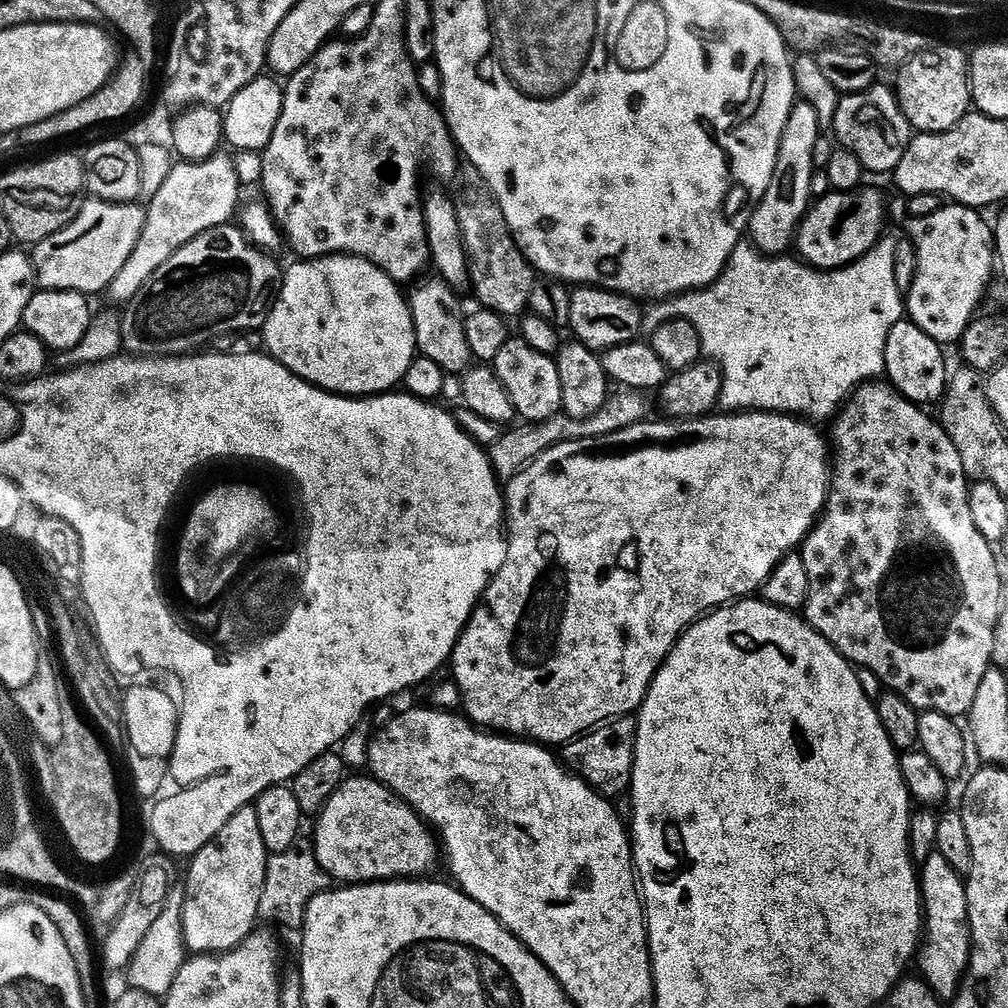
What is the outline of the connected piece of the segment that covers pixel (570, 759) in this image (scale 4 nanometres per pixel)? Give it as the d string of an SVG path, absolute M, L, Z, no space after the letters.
M631 715L627 716L617 716L615 720L607 721L599 726L593 727L591 730L584 733L583 736L577 736L575 740L568 741L567 744L563 745L562 748L562 760L565 765L571 771L575 772L577 776L580 776L581 778L586 781L589 786L592 788L595 788L597 792L600 793L602 796L607 796L609 798L616 798L616 795L619 794L619 792L627 793L629 791L631 782L632 782L632 767L634 766L634 750L636 749L636 722L635 719Z

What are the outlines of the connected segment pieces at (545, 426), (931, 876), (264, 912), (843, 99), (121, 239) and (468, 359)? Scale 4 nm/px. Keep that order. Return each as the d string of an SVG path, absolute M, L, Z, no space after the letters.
M627 390L617 391L609 395L607 402L602 406L598 414L592 415L588 419L572 419L564 413L557 413L549 420L528 422L515 428L505 431L498 442L489 447L488 453L491 458L492 468L496 472L497 479L502 482L512 480L523 468L540 457L546 449L554 445L564 444L566 441L600 439L609 436L610 433L618 433L624 429L632 428L636 424L643 423L647 416L650 406L649 400L643 393L630 392Z
M935 850L919 869L918 875L922 897L922 943L918 948L921 972L919 975L941 1001L948 1002L958 991L972 953L966 880L961 873L954 870L954 866L950 866L950 862L946 862L946 858L942 858L940 852Z
M298 840L284 852L268 857L266 874L260 888L258 918L266 919L284 927L299 931L303 927L304 911L317 894L327 891L332 884L330 876L325 874L313 845Z
M873 86L866 92L849 92L841 95L836 105L836 113L831 126L831 131L834 133L839 147L845 152L852 152L854 158L858 158L858 162L862 162L865 173L868 174L872 174L872 172L895 173L898 162L902 162L906 150L912 144L914 135L912 123L909 122L906 114L900 108L900 97L891 87L880 87Z
M85 199L65 228L50 234L50 238L31 249L37 285L53 292L83 292L89 298L95 297L95 292L107 290L138 245L147 218L145 209L138 205Z
M430 276L424 282L417 283L418 288L409 293L409 308L415 328L416 347L419 355L430 358L430 362L438 362L446 374L463 374L468 371L474 357L466 342L465 315L459 296L455 289L449 287L444 280L437 276Z

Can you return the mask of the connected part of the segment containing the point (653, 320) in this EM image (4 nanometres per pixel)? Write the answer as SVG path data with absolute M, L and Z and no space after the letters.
M881 239L880 243L872 251L867 252L855 264L847 264L844 268L833 268L831 270L817 270L803 262L797 262L795 259L792 261L788 260L789 258L766 256L756 249L755 244L741 242L734 250L734 254L729 258L728 265L724 267L723 274L717 278L715 284L710 284L708 287L695 292L683 293L663 302L649 303L642 312L643 331L648 334L657 332L667 320L682 319L690 322L690 326L694 326L694 330L698 330L701 353L711 363L718 365L720 372L724 375L719 407L725 413L739 414L745 410L755 410L758 412L775 412L777 414L803 414L808 418L816 418L812 416L835 417L845 401L858 388L885 375L884 351L886 350L886 338L890 334L890 330L894 330L897 322L905 319L906 316L906 296L903 291L900 293L900 280L896 277L896 244L888 239Z

